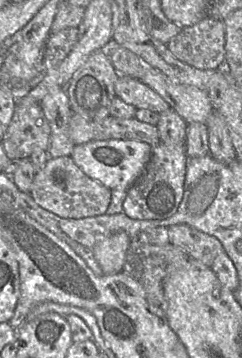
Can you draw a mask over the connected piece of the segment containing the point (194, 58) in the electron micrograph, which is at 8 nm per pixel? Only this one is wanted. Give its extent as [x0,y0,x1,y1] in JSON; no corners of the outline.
[167,16,225,69]

